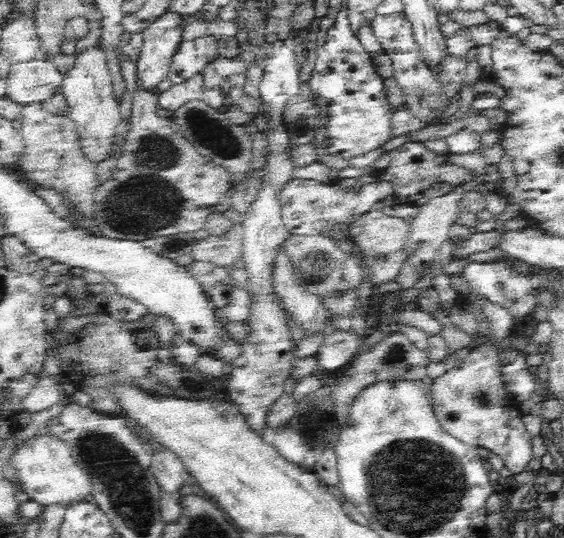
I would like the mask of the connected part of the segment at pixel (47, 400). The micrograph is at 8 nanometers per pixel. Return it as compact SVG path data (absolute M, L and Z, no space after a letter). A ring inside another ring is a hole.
M41 375L32 391L21 399L21 407L29 413L44 411L56 403L66 402L65 391L50 375Z

